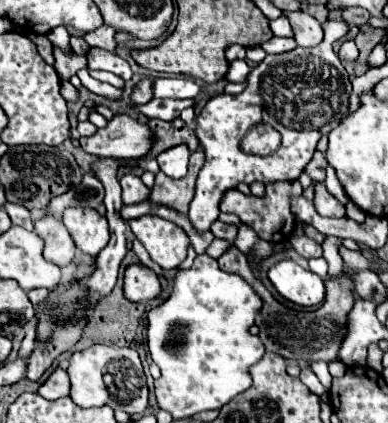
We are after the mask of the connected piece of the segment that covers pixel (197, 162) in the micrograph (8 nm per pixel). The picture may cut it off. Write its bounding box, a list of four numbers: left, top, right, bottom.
[149,150,205,214]

